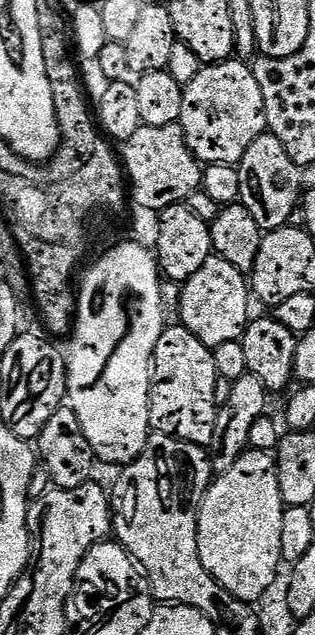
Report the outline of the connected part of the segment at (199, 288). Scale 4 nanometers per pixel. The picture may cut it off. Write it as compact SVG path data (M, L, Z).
M212 255L205 267L201 267L193 279L186 281L182 289L178 320L190 333L197 335L197 339L201 339L201 343L205 343L208 349L214 351L221 343L233 343L242 338L252 316L253 293L248 278L237 271L233 263L224 257Z

